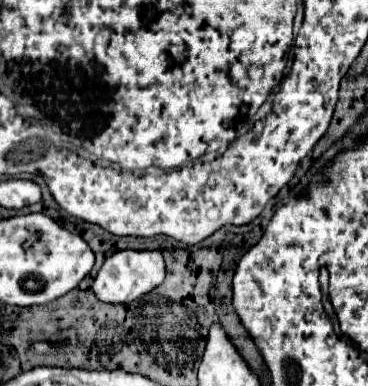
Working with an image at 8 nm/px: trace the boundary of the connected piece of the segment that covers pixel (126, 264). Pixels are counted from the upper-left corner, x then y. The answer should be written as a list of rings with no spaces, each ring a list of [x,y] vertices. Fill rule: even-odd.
[[[120,250],[108,256],[92,282],[96,298],[108,304],[130,304],[132,300],[152,292],[164,280],[164,258],[158,250]]]

